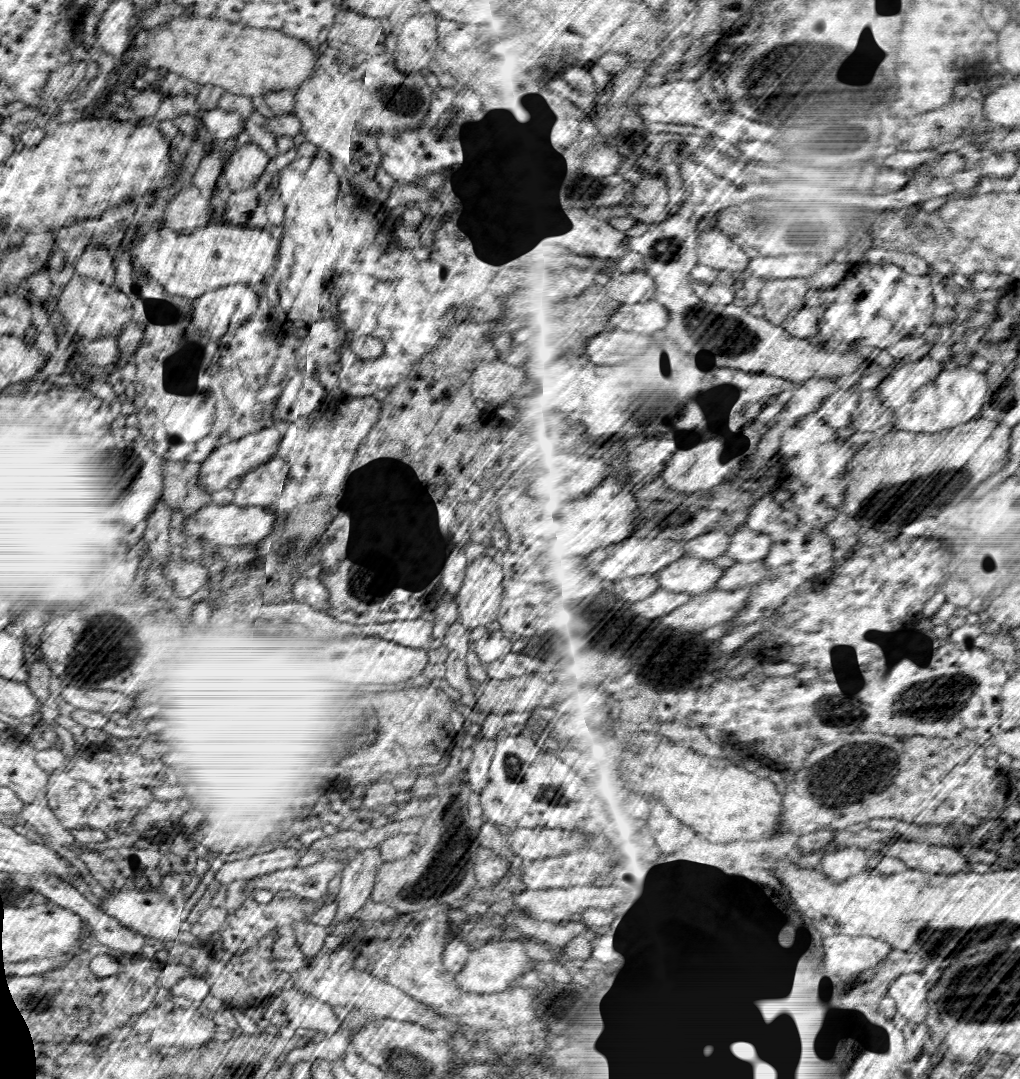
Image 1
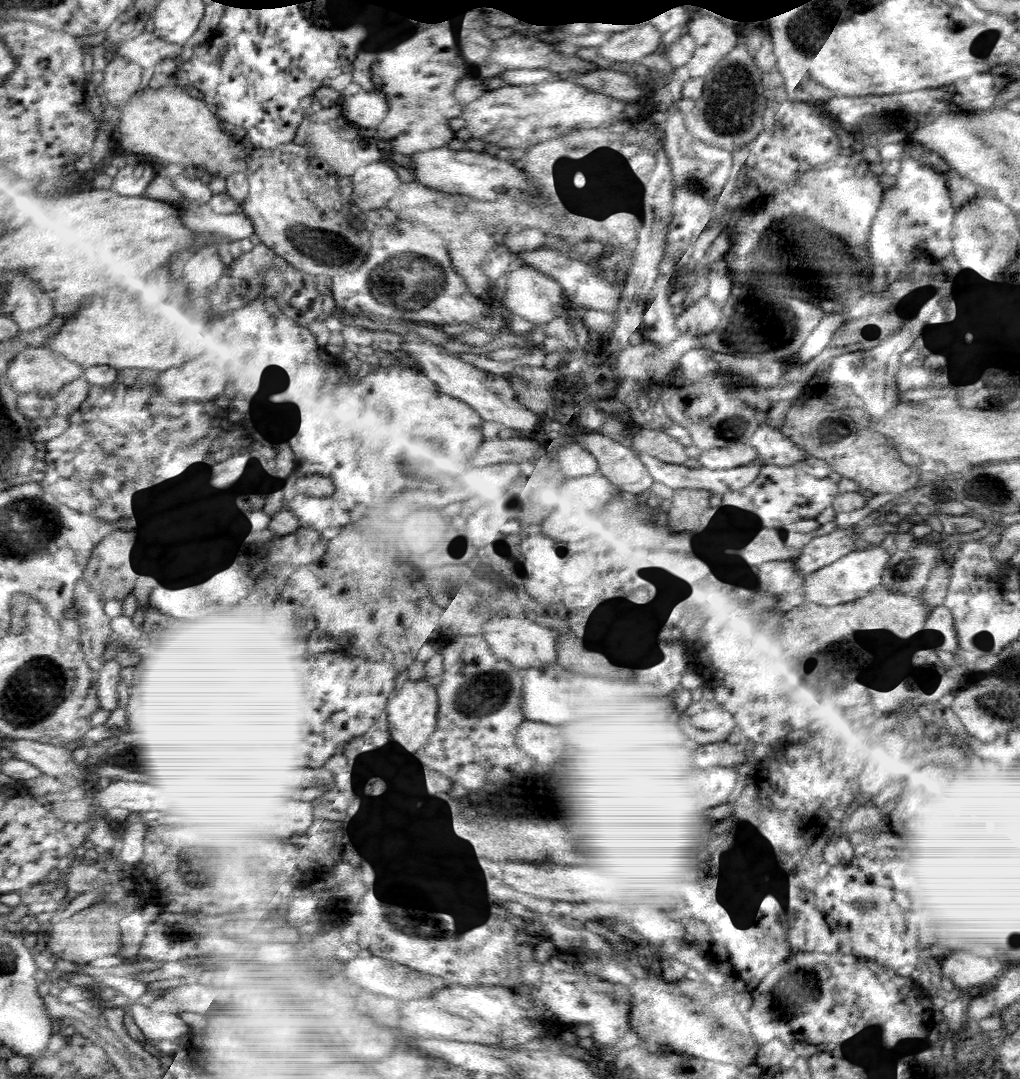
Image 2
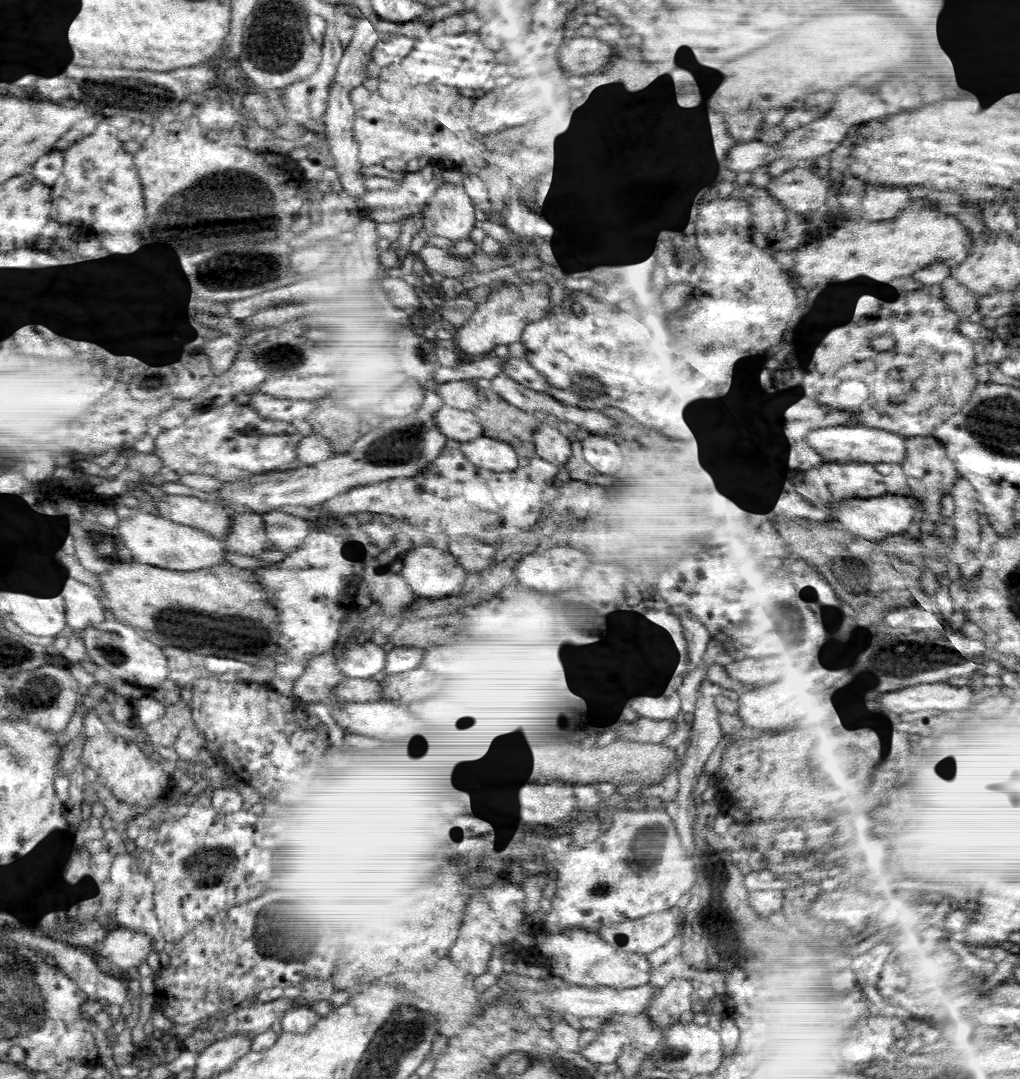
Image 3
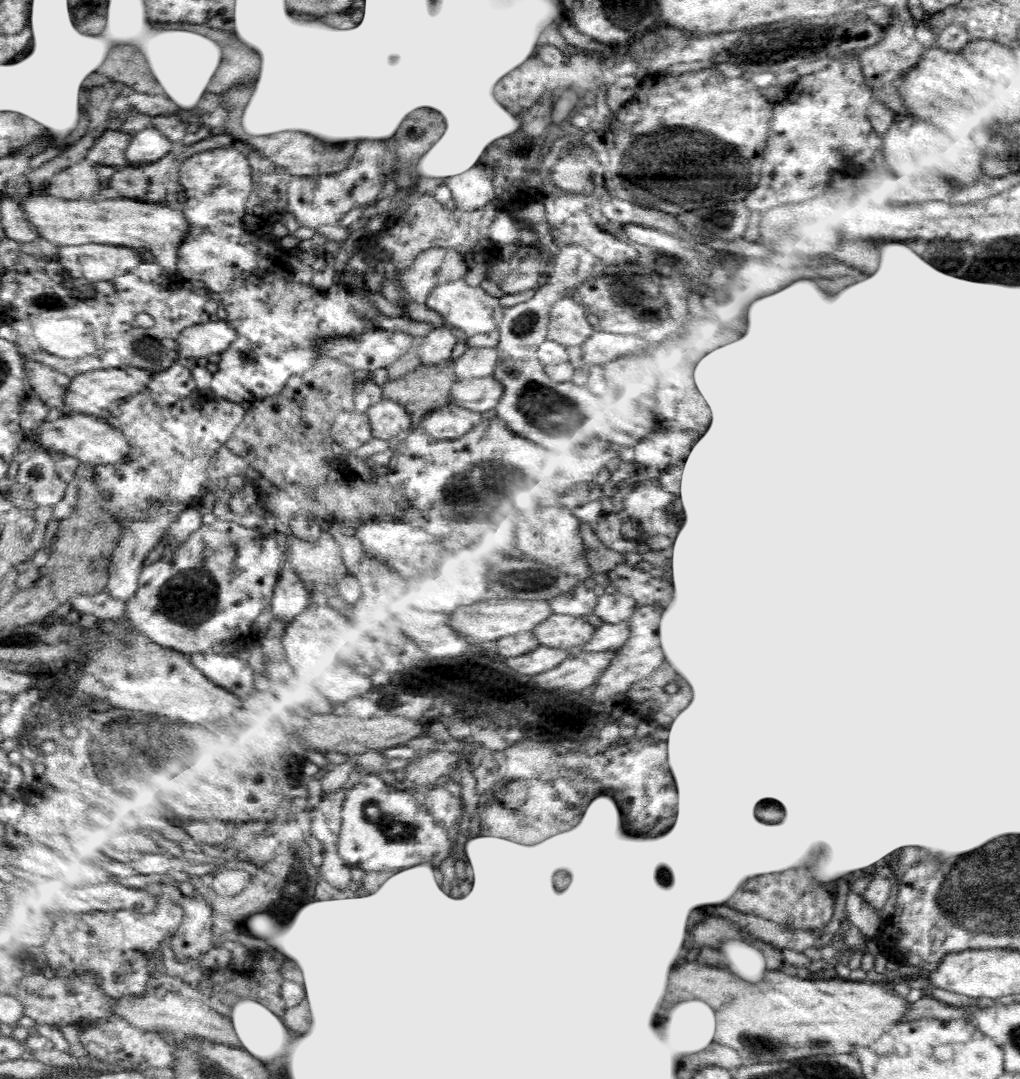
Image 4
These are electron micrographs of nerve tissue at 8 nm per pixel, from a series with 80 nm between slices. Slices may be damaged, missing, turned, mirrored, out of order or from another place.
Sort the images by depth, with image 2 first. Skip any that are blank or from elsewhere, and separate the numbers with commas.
2, 3, 1, 4

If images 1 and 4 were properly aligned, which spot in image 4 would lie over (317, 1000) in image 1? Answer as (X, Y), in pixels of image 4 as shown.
(155, 1027)

